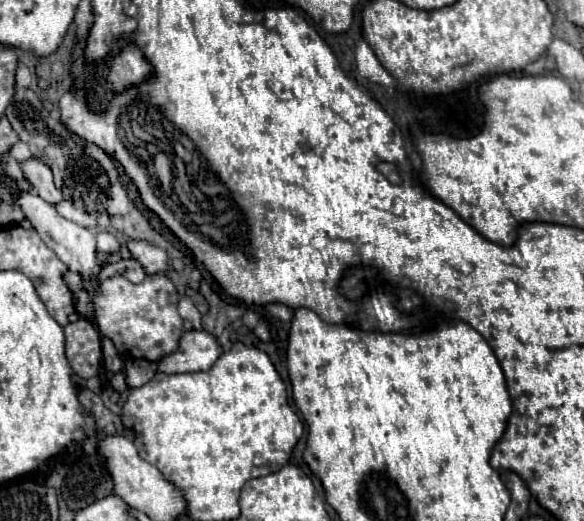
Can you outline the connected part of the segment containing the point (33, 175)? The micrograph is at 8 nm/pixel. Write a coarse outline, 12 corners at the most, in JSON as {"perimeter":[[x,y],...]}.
{"perimeter":[[37,158],[21,162],[25,178],[49,204],[63,202],[49,166]]}

